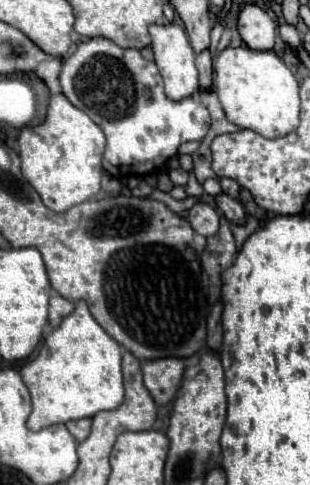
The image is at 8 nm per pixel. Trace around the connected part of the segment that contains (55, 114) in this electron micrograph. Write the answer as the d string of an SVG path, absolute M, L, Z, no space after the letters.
M52 95L46 121L38 127L24 127L18 135L22 175L38 191L42 203L52 211L68 211L70 207L92 199L100 191L102 155L106 139L102 129L64 95Z

